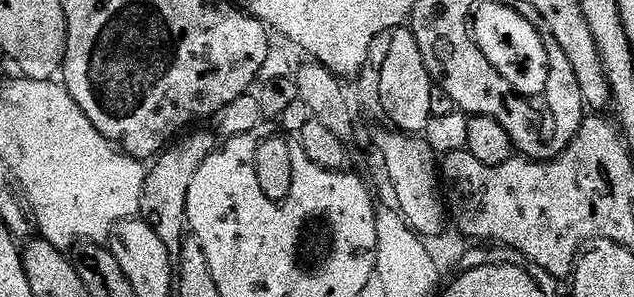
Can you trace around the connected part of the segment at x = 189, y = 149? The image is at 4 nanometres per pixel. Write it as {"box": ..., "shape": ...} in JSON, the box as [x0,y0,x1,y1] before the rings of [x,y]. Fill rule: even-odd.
{"box":[141,132,216,259],"shape":[[[187,132],[158,154],[151,164],[155,165],[149,166],[143,187],[141,216],[154,228],[156,235],[160,235],[164,247],[168,247],[171,258],[174,259],[181,258],[182,244],[186,242],[188,236],[186,224],[188,187],[192,187],[192,178],[196,176],[196,171],[200,171],[200,163],[204,163],[204,159],[208,159],[208,155],[216,148],[216,137],[213,132],[210,132],[211,134],[194,132]]]}

